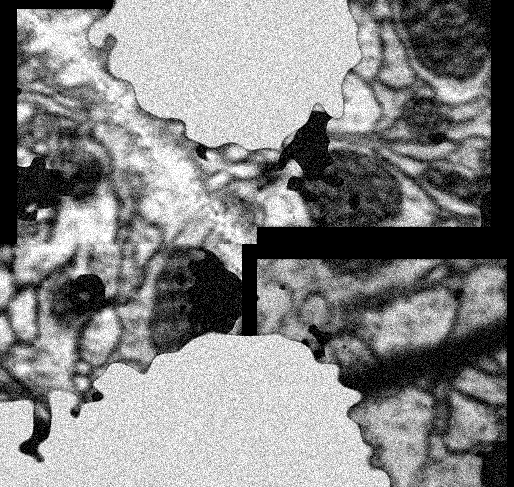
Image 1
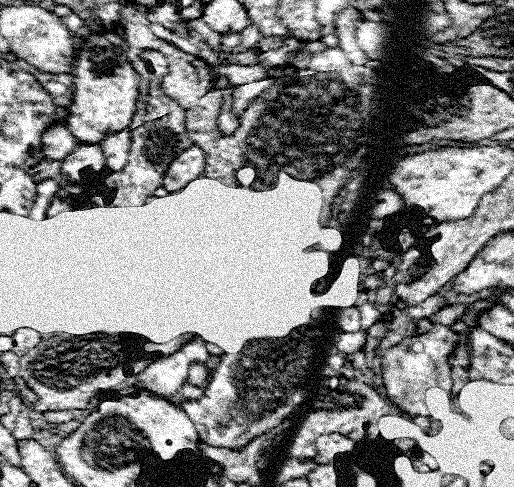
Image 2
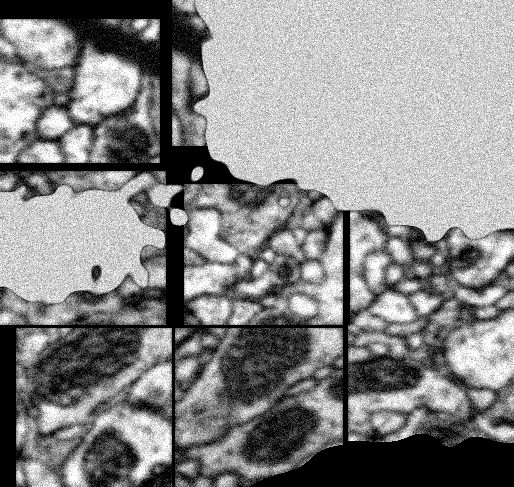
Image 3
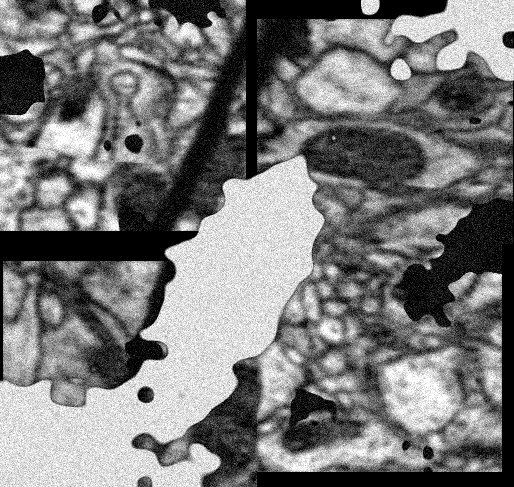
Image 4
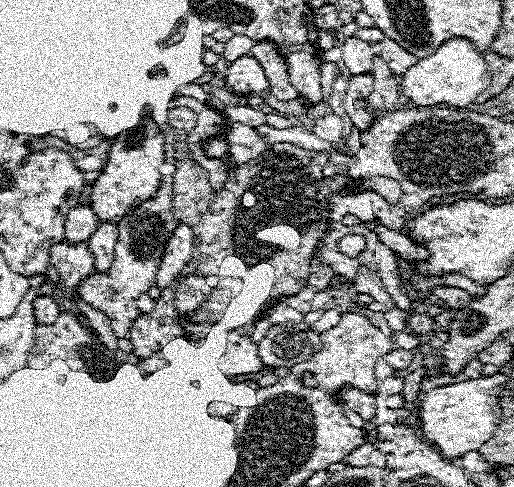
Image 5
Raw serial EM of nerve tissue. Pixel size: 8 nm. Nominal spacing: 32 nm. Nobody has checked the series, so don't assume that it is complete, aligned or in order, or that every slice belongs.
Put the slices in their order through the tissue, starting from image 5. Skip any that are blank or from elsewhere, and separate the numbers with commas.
5, 4, 2, 3, 1

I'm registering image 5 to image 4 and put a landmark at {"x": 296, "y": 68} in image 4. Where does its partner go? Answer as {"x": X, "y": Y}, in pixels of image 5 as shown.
{"x": 410, "y": 58}

